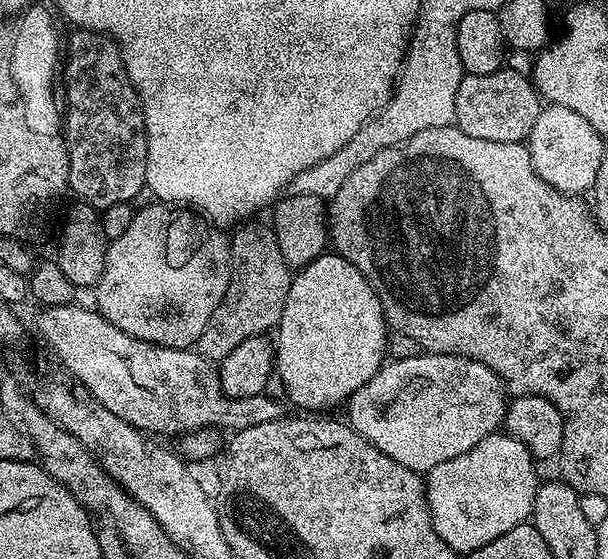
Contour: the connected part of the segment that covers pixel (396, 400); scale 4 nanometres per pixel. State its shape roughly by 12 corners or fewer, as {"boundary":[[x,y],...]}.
{"boundary":[[421,350],[347,401],[371,446],[428,474],[498,431],[495,370]]}

